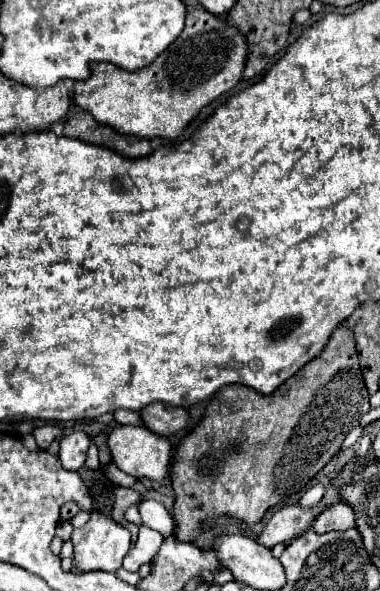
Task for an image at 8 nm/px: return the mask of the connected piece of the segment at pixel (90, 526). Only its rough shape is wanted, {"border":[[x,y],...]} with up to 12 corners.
{"border":[[104,514],[72,532],[80,572],[116,572],[130,532]]}

